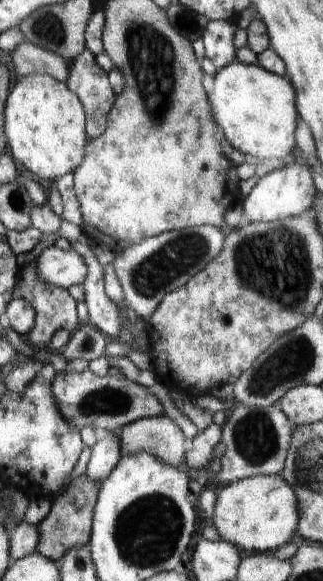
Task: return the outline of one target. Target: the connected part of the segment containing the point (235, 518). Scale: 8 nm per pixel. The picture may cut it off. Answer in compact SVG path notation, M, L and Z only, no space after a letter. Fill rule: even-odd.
M281 474L271 476L252 476L242 478L222 486L217 494L210 524L214 525L224 542L234 544L243 554L274 553L285 546L296 533L298 506L294 490L286 483Z

